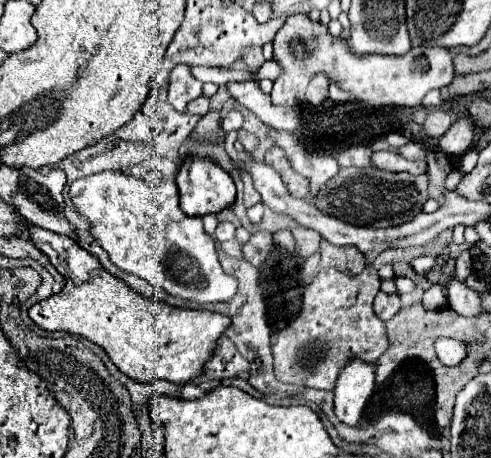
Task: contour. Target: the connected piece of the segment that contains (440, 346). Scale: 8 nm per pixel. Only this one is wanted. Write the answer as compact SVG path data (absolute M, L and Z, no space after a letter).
M441 337L435 341L434 348L440 362L446 366L456 366L468 356L468 344L462 340L449 340Z

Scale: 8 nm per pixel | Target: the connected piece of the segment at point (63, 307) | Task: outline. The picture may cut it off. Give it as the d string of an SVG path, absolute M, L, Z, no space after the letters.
M32 226L30 240L50 258L52 266L56 266L66 280L58 294L52 294L30 308L30 318L42 330L62 330L94 342L108 354L120 372L138 382L164 378L168 382L184 384L198 376L212 356L218 338L230 326L228 316L208 310L174 308L166 302L154 302L128 290L128 286L106 272L90 252L66 236Z

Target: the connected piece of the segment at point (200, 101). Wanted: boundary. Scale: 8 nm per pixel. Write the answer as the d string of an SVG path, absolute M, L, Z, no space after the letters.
M198 96L196 100L192 100L190 104L188 104L188 114L198 114L198 116L204 116L204 114L208 114L208 98L206 96Z

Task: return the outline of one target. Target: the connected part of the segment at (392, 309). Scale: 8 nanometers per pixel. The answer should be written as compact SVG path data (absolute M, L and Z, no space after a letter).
M378 292L378 296L374 298L374 312L380 320L390 320L392 316L396 316L400 310L400 298L394 294L386 294L386 292Z

